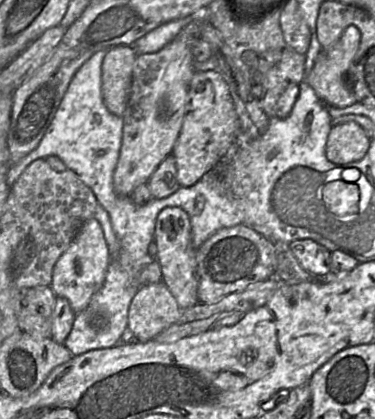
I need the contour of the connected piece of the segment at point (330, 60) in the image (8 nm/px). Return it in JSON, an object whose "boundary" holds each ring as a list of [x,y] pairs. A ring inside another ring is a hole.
{"boundary":[[[347,28],[334,45],[321,49],[307,74],[305,82],[327,106],[342,108],[357,103],[350,87],[349,69],[359,43],[359,31]]]}

